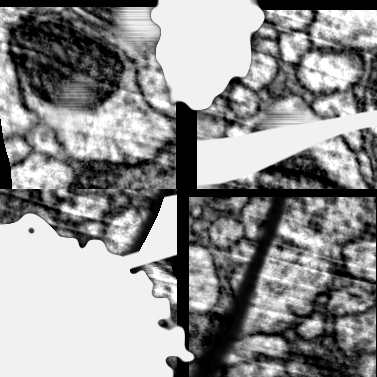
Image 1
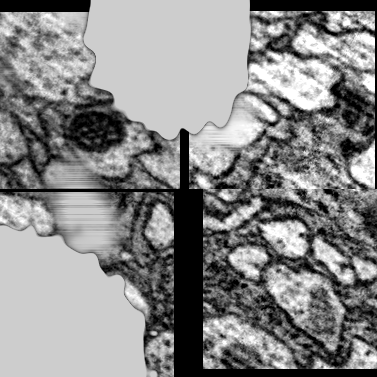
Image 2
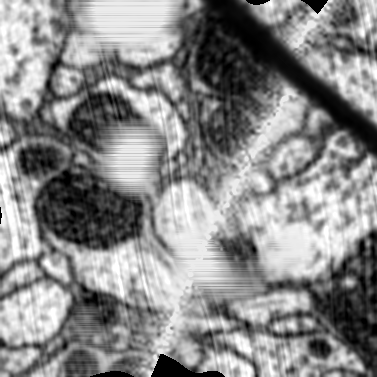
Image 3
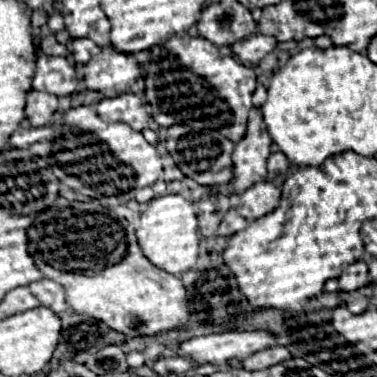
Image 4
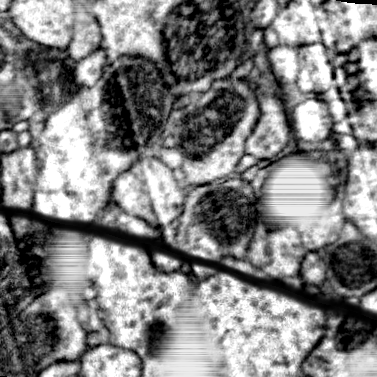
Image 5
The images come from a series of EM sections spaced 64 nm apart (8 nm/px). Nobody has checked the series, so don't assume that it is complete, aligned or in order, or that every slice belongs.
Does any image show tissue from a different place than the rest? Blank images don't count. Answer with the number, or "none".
2

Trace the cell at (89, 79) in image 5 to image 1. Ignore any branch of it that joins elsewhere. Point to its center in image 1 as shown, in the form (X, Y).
(41, 139)

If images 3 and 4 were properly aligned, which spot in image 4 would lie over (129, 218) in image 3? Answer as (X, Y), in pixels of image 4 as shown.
(110, 243)

